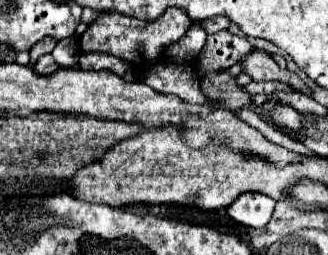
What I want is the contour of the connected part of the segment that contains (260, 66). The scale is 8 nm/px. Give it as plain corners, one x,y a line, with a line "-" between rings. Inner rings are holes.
254,50
254,52
250,52
240,64
244,66
244,72
252,76
254,82
266,82
266,80
282,82
282,84
292,86
296,92
306,94
306,96
312,98
312,90
310,90
296,74
292,74
288,68
280,68
280,66
270,58
270,54
266,54
264,50

